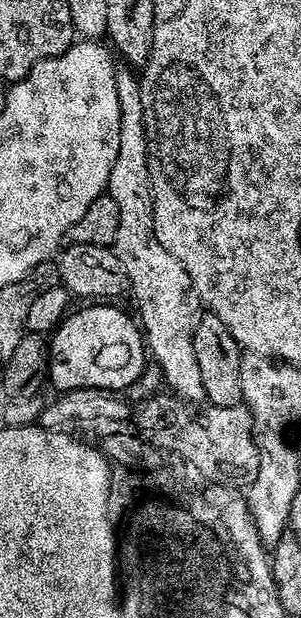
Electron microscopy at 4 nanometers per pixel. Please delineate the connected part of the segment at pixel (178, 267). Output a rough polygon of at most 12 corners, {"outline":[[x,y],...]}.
{"outline":[[118,70],[112,249],[149,357],[206,396],[188,272],[156,240],[142,88]]}

